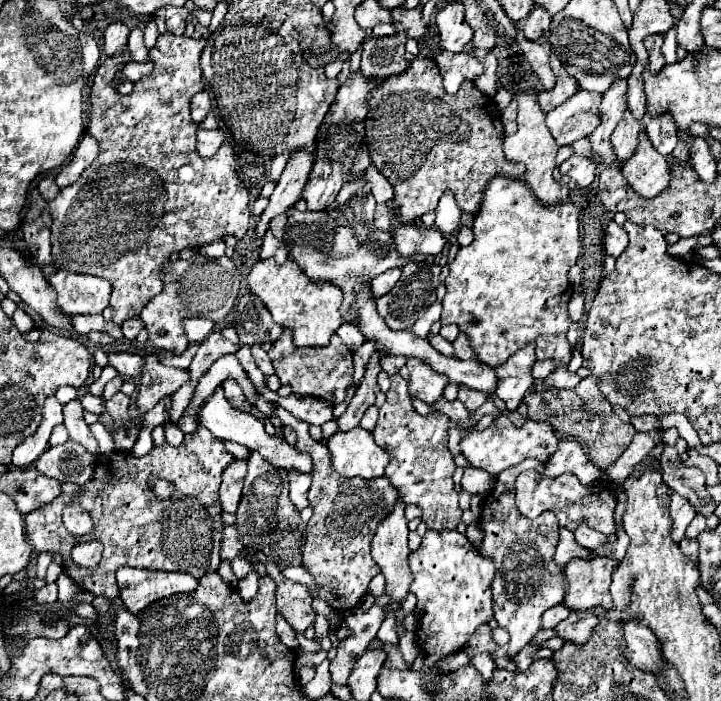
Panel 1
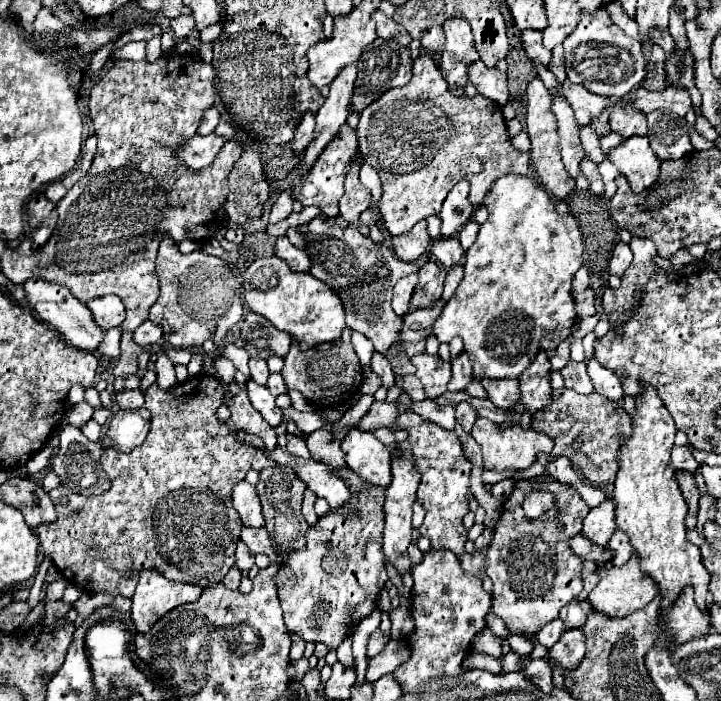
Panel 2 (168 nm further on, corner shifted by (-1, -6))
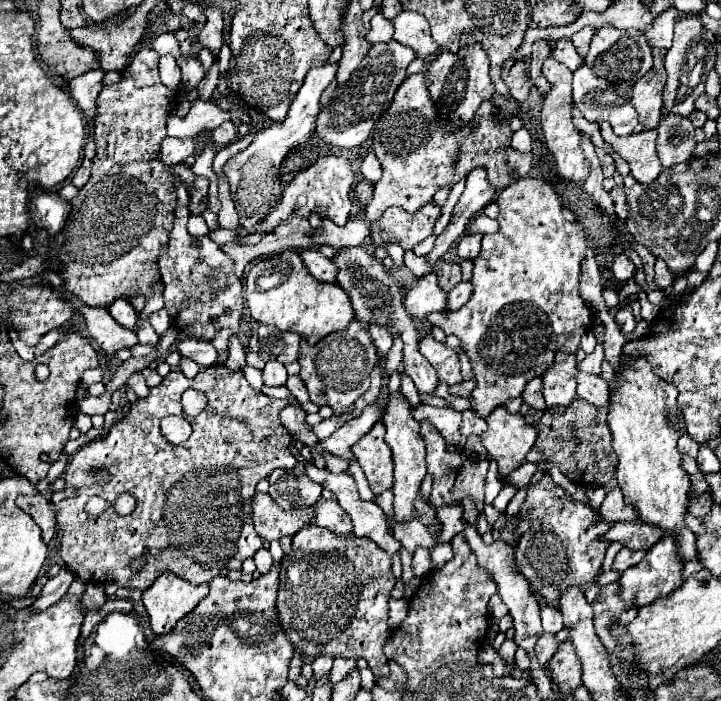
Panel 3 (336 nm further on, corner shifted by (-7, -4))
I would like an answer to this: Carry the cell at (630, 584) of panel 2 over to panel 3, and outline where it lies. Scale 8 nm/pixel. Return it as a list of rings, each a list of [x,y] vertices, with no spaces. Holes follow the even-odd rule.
[[[666,535],[646,551],[646,557],[638,565],[628,567],[620,575],[620,579],[618,579],[620,593],[618,595],[624,601],[634,603],[636,607],[644,607],[662,595],[670,595],[676,587],[682,585],[682,567],[684,567],[684,563],[680,563],[680,559],[676,559],[676,545]]]

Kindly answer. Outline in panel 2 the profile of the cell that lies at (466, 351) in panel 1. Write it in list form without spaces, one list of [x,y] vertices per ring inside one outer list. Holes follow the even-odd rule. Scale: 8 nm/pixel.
[[[462,353],[458,359],[452,361],[452,379],[448,383],[448,391],[456,393],[462,391],[472,381],[472,365],[466,353]]]

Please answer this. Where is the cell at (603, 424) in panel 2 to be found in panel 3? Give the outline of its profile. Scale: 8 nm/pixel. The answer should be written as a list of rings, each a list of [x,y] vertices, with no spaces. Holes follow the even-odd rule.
[[[574,399],[566,407],[548,407],[542,419],[536,423],[538,441],[528,453],[530,463],[548,461],[554,463],[570,481],[578,485],[602,487],[614,477],[616,453],[612,449],[612,433],[608,429],[610,403],[594,407],[584,399]]]

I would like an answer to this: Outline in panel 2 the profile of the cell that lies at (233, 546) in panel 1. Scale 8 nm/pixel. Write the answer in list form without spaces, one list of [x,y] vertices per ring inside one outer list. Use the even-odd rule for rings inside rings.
[[[238,541],[238,549],[236,549],[236,565],[240,571],[250,571],[254,567],[254,555],[248,551],[248,547]]]

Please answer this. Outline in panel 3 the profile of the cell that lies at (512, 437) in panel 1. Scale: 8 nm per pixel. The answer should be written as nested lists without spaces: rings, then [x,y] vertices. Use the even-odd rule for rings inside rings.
[[[496,407],[488,417],[488,431],[480,435],[488,455],[498,463],[498,473],[506,477],[512,469],[526,463],[526,455],[538,439],[538,429],[528,425],[520,413],[512,415]]]

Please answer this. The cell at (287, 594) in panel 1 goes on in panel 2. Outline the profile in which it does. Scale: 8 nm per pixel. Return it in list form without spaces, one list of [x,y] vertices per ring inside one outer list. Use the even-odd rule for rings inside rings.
[[[334,469],[334,471],[350,485],[350,489],[354,489],[354,497],[350,499],[350,505],[344,505],[344,509],[330,511],[328,515],[320,517],[320,521],[314,527],[308,527],[304,549],[292,551],[274,577],[278,599],[284,609],[286,629],[290,633],[298,633],[304,641],[324,643],[330,651],[336,651],[342,639],[352,635],[358,623],[376,609],[376,597],[388,581],[384,557],[382,557],[384,487],[372,487],[364,483],[350,469]]]

